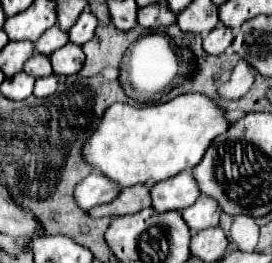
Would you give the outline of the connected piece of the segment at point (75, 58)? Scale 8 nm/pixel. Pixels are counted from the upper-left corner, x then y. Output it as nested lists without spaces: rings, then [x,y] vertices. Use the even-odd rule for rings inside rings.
[[[70,42],[64,48],[56,50],[50,54],[50,62],[54,68],[54,74],[58,76],[72,76],[76,72],[80,72],[80,68],[84,66],[84,52],[82,46]]]

